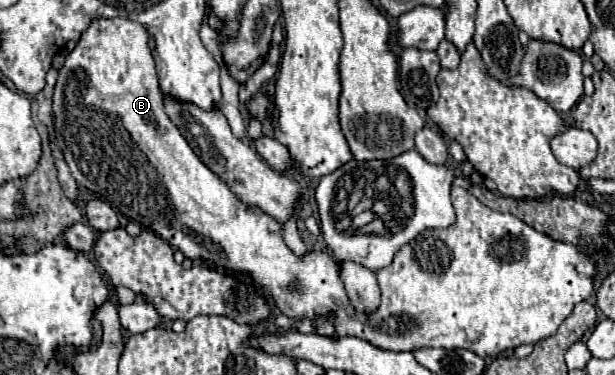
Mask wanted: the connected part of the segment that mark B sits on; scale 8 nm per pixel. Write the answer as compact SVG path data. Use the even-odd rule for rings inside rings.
M98 18L92 20L90 28L82 34L80 42L76 44L76 48L66 56L64 66L60 68L58 74L58 82L54 86L54 98L52 98L52 112L54 112L54 122L56 122L56 130L58 134L64 138L64 160L72 170L72 176L76 178L76 182L80 186L86 186L90 192L98 194L100 198L108 200L114 208L118 208L124 216L128 216L130 220L138 222L144 230L152 230L154 234L158 234L160 238L164 238L166 242L170 242L170 246L178 248L186 258L190 260L204 260L212 266L216 266L220 272L244 272L252 278L254 286L260 288L260 292L264 290L264 296L268 302L272 302L280 312L284 312L288 318L292 320L318 320L318 318L328 318L334 324L334 330L338 336L356 336L362 338L366 342L370 342L376 348L382 350L418 350L418 348L426 348L426 346L434 346L434 348L466 348L472 350L474 354L486 358L486 356L496 356L500 352L512 350L520 344L536 344L538 340L552 336L558 326L564 322L564 318L572 312L576 302L586 300L592 294L592 276L594 276L594 266L590 262L588 254L578 254L576 246L572 244L562 244L556 242L544 234L536 234L536 230L532 230L528 224L524 224L520 218L516 218L514 214L502 214L496 212L488 206L484 206L482 202L478 202L470 192L466 192L464 188L454 186L452 188L452 206L456 210L456 222L444 230L424 230L422 234L418 234L414 240L410 240L406 246L402 246L402 250L398 250L398 254L394 256L394 262L382 270L376 270L376 280L380 286L380 306L372 312L372 314L358 314L358 310L352 308L350 298L344 290L344 284L340 282L338 276L338 266L334 262L334 258L330 254L326 254L324 250L308 250L304 256L296 256L284 242L284 232L280 222L274 222L274 218L270 218L268 214L262 214L262 210L258 210L258 206L246 206L246 202L242 202L228 186L226 182L222 182L222 178L218 178L218 174L214 174L196 154L194 150L188 146L188 142L184 140L184 136L180 134L180 130L170 122L170 118L164 112L162 106L162 92L158 86L158 74L156 74L156 66L154 66L154 58L148 46L150 34L146 30L146 26L132 22L128 18ZM418 252L426 252L426 268L424 268L424 260L418 258Z

